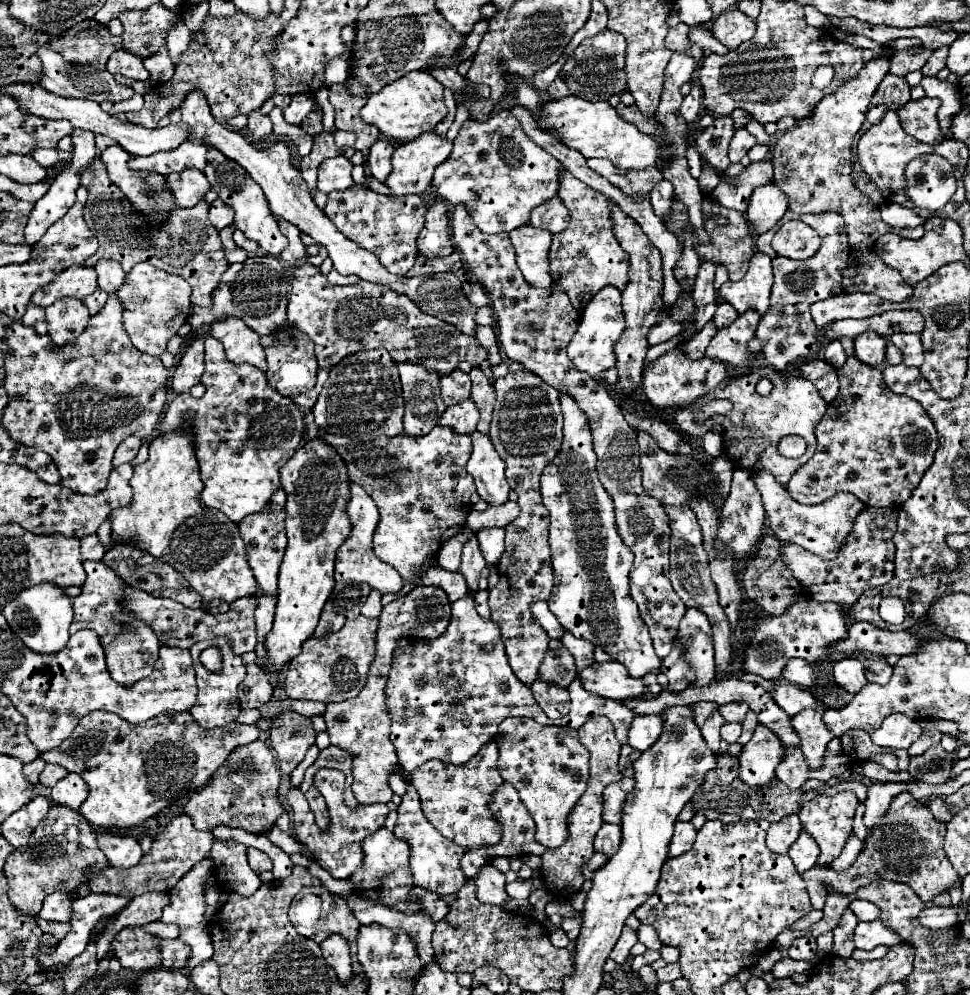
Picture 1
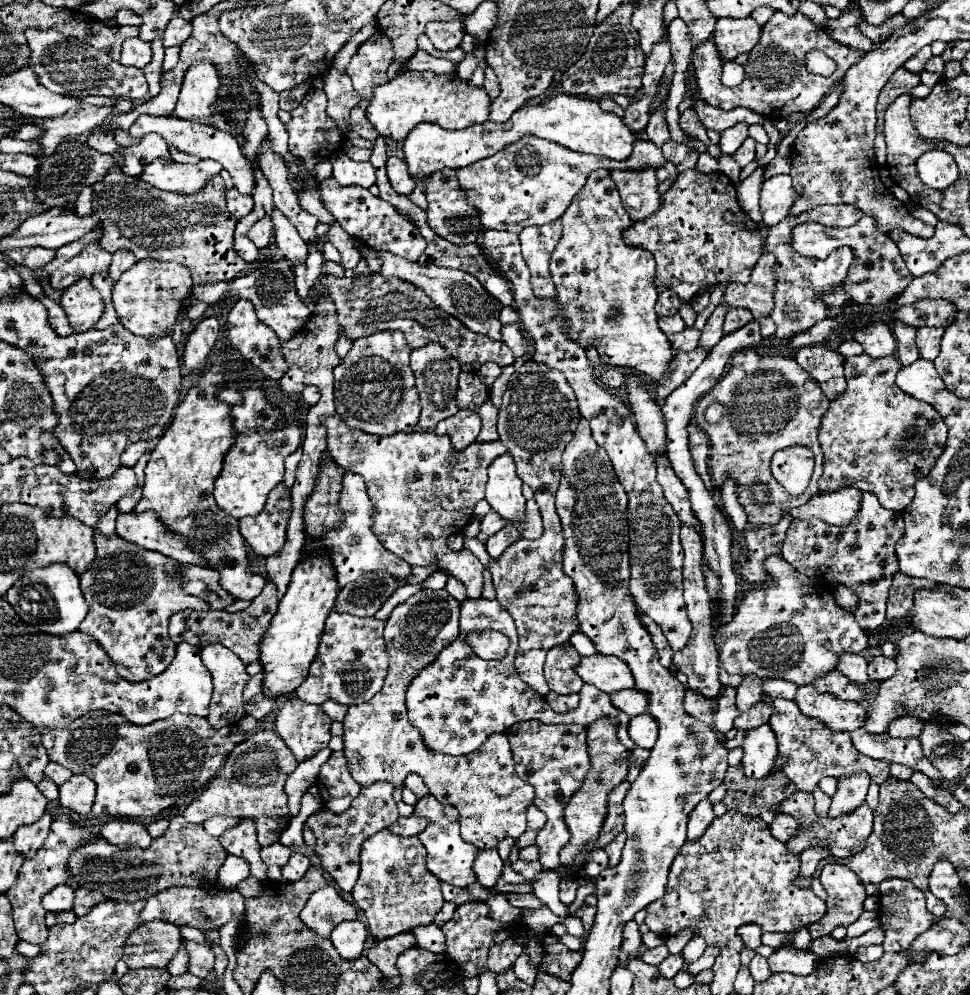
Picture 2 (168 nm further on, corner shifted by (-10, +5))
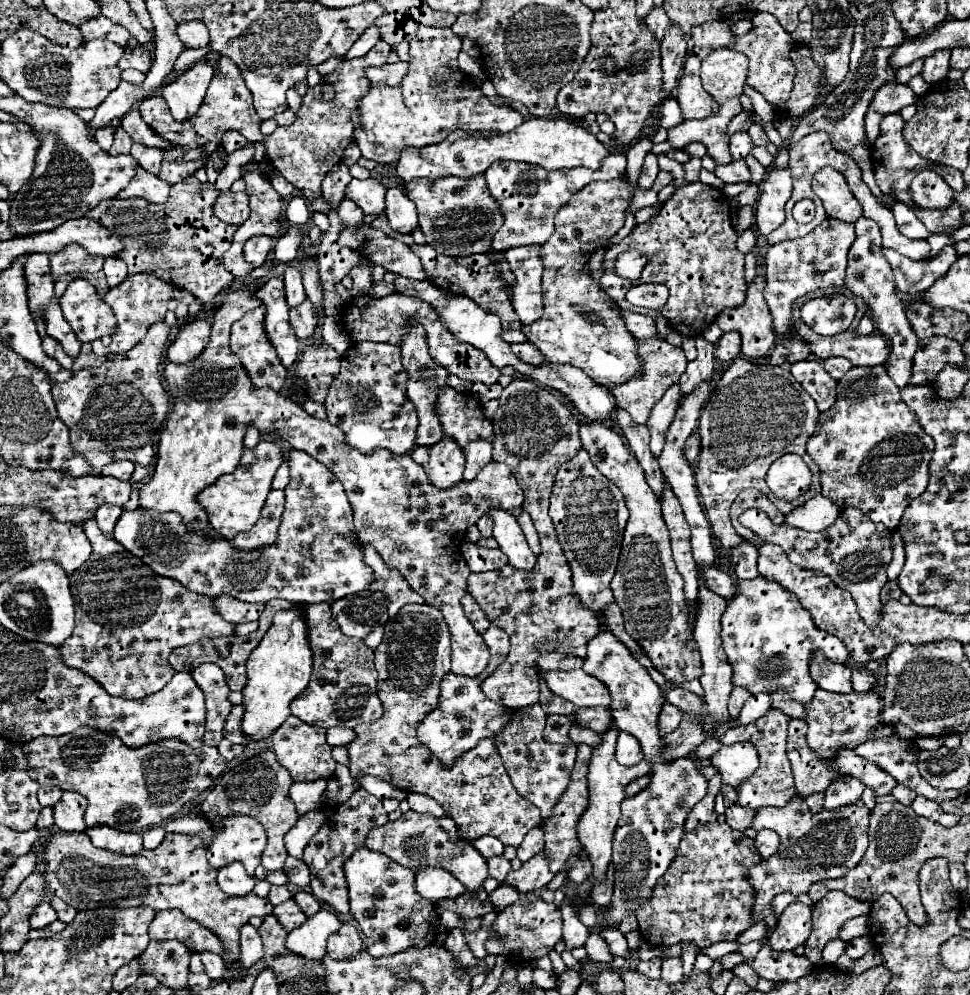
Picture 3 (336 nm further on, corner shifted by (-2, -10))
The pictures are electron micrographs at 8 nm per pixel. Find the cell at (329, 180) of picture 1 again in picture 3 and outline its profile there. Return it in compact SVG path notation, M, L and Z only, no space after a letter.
M353 179L347 187L347 197L351 197L365 215L379 217L385 211L387 189L377 179Z

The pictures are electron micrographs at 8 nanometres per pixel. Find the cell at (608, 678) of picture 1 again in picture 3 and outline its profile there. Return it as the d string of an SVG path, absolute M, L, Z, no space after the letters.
M583 669L547 671L543 677L555 695L571 701L577 707L607 707L611 703L607 687L599 679L585 675Z

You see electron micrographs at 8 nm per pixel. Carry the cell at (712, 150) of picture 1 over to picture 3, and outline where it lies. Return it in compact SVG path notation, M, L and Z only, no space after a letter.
M737 131L737 133L731 135L731 145L729 147L731 147L731 157L733 159L745 159L753 149L753 141L751 141L747 131Z

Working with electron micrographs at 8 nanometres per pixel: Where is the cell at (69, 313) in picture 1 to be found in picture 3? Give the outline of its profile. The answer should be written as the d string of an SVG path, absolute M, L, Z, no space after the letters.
M81 277L69 283L61 297L61 311L83 343L113 335L117 329L117 319L111 307L97 295L95 287Z

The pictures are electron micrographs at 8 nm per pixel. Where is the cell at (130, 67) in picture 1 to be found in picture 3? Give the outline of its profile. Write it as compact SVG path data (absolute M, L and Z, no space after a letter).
M137 45L133 49L125 47L125 53L119 61L119 67L121 69L137 69L141 73L147 73L151 67L151 61L153 61L151 49L143 49L143 45Z

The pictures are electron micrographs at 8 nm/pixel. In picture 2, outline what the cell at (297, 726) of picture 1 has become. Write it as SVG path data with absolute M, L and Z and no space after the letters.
M291 698L277 714L277 734L299 762L315 756L323 750L331 738L331 720L321 706L307 704L299 698Z

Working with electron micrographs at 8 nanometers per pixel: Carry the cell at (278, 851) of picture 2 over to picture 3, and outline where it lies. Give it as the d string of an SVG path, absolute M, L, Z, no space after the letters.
M259 867L257 879L267 879L271 885L285 885L287 883L287 875L283 871L267 871L263 867Z

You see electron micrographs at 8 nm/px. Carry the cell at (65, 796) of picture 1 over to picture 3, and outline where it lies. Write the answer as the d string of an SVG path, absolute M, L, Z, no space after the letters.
M63 793L63 797L53 805L55 825L61 831L85 831L83 813L87 809L87 799L79 793Z

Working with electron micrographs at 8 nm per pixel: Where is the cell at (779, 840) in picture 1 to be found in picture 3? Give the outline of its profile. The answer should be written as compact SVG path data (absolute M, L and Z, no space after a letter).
M759 831L755 837L755 847L763 859L769 859L779 847L779 835L775 831Z

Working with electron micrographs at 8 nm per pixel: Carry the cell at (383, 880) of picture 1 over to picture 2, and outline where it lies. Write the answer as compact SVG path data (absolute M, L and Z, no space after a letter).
M387 830L363 842L361 874L351 896L365 912L367 928L377 940L385 940L421 924L431 924L443 906L441 880L427 870L423 844L417 838L403 838Z

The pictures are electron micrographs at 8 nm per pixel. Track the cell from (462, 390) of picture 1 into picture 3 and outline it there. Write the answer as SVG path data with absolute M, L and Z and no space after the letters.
M441 387L435 409L443 437L453 439L461 449L477 439L493 441L493 425L485 417L483 407L471 395L461 395L451 387Z

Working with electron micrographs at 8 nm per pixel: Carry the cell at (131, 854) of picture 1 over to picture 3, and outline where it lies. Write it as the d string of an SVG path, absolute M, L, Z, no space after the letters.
M95 825L87 829L93 845L99 849L107 849L121 855L137 855L143 849L143 837L139 833L125 833L111 829L107 825Z

